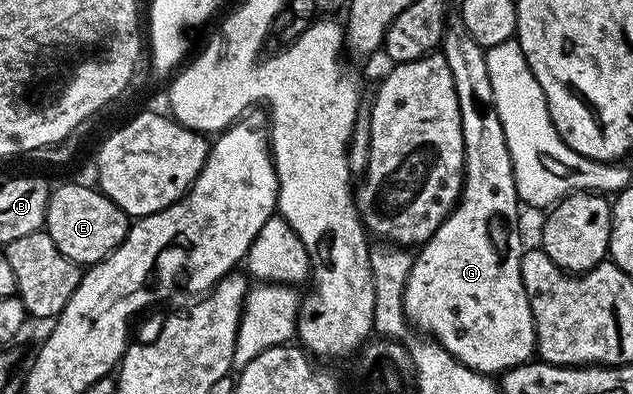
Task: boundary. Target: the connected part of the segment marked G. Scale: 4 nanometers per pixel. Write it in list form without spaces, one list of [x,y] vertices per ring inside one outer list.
[[[461,16],[449,18],[440,52],[452,71],[452,83],[460,103],[460,127],[464,135],[462,195],[451,213],[443,219],[442,226],[417,250],[403,289],[403,311],[411,326],[423,329],[424,334],[444,346],[469,369],[487,375],[501,375],[507,369],[525,365],[536,353],[530,298],[526,296],[522,282],[524,244],[518,230],[520,202],[514,168],[492,95],[492,79],[488,79],[486,50],[472,39],[472,35],[468,35],[468,27],[464,27]]]

